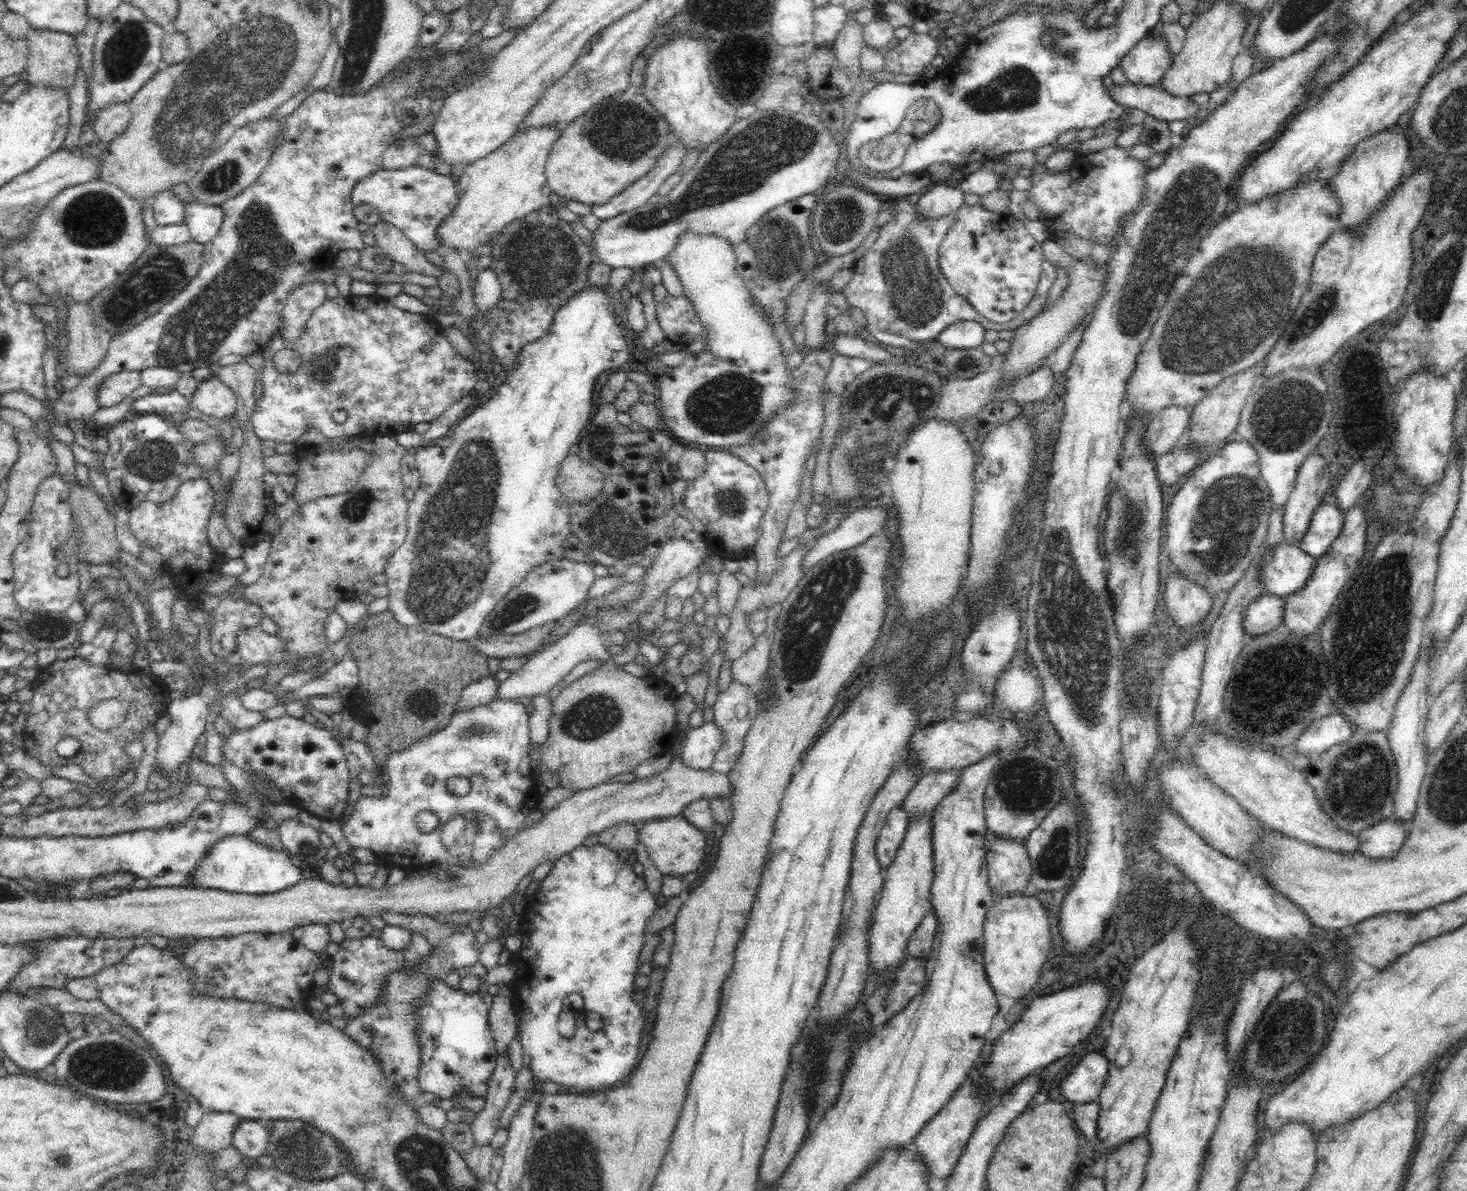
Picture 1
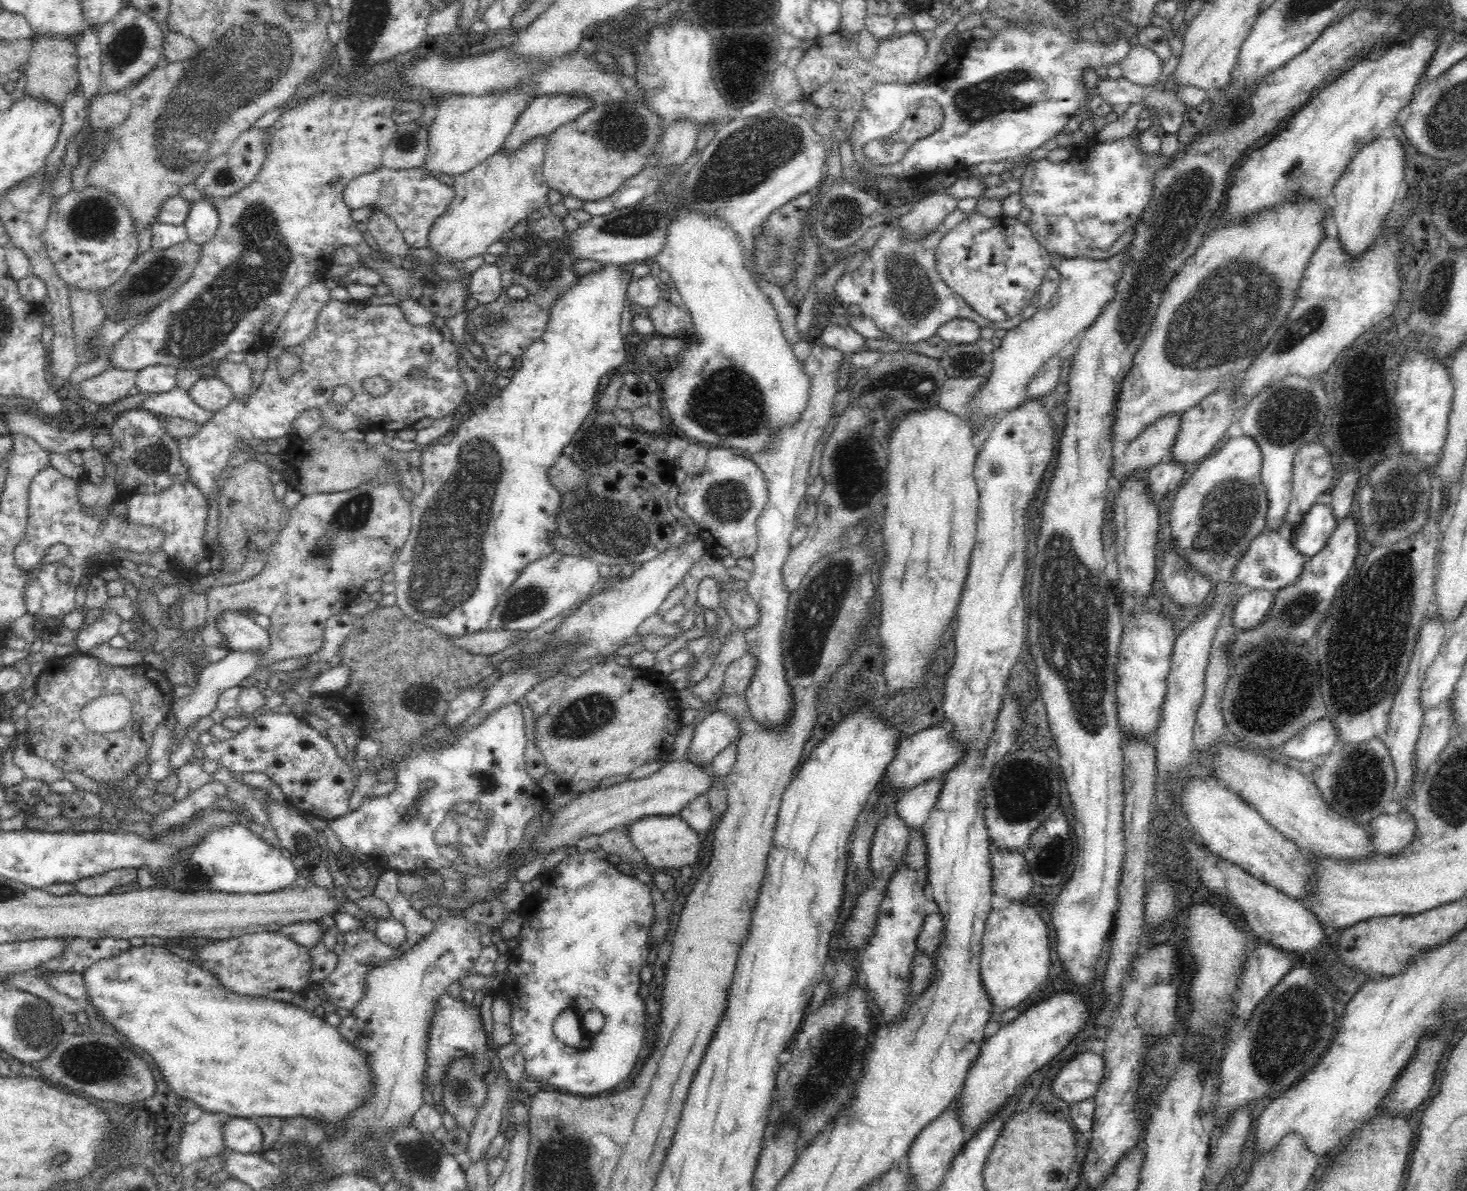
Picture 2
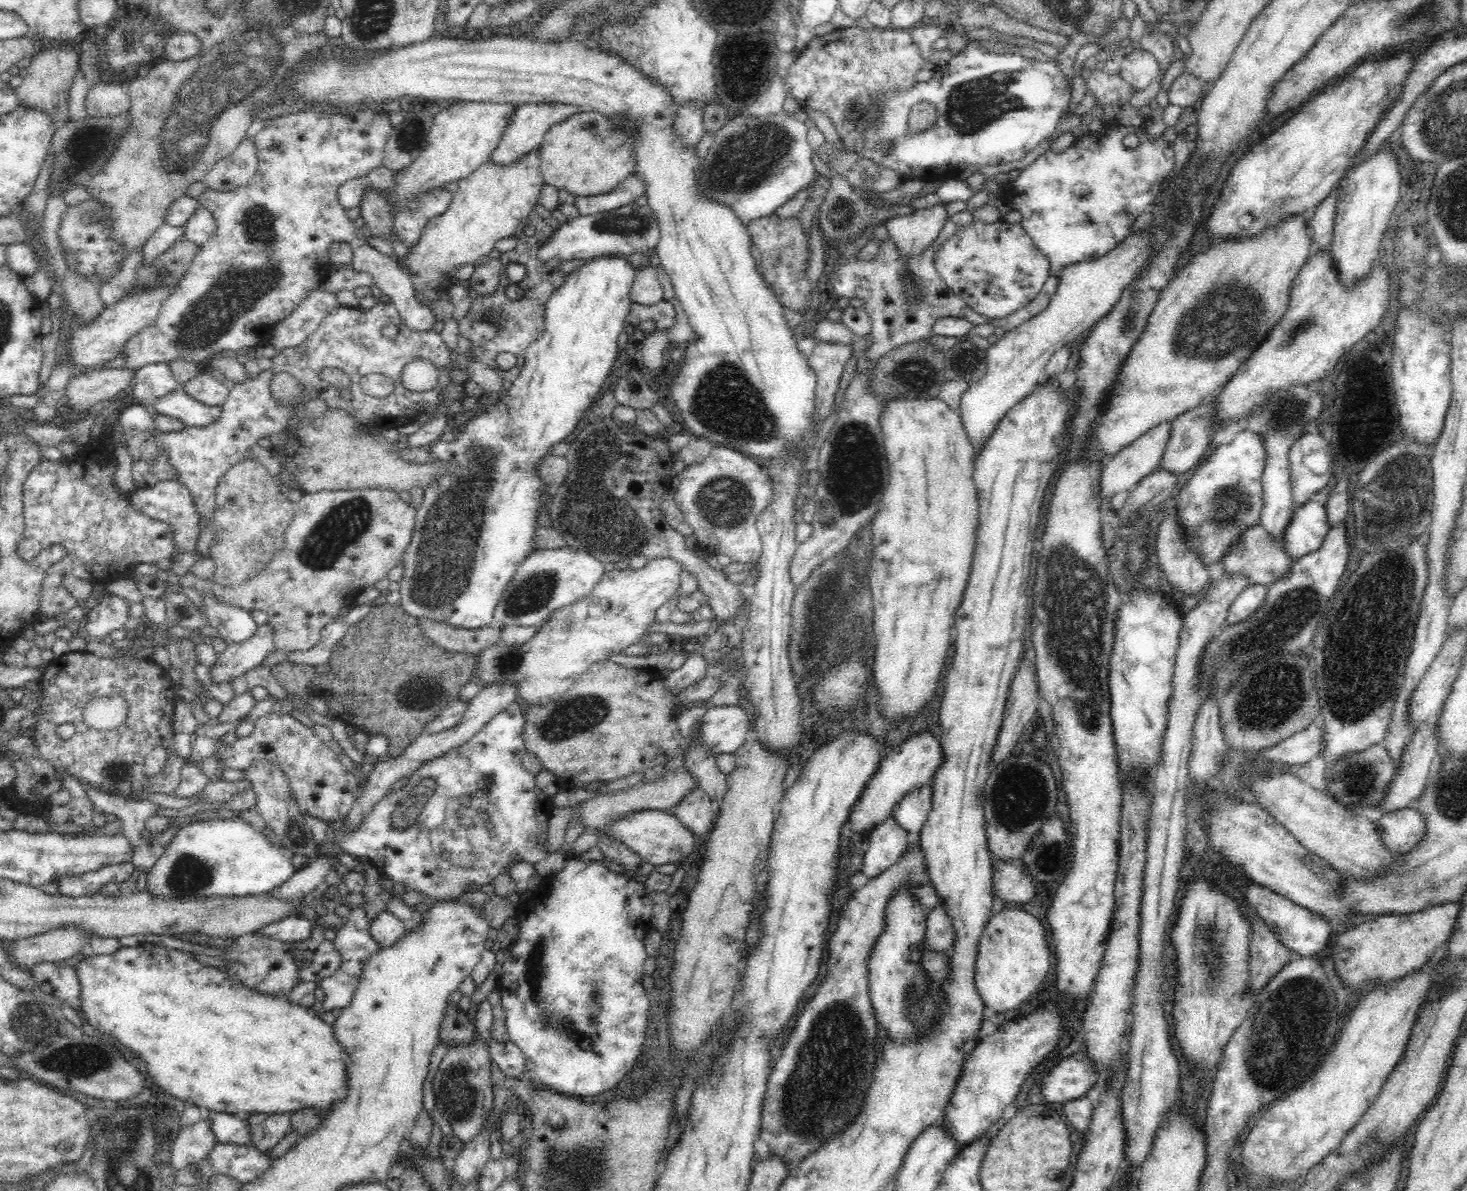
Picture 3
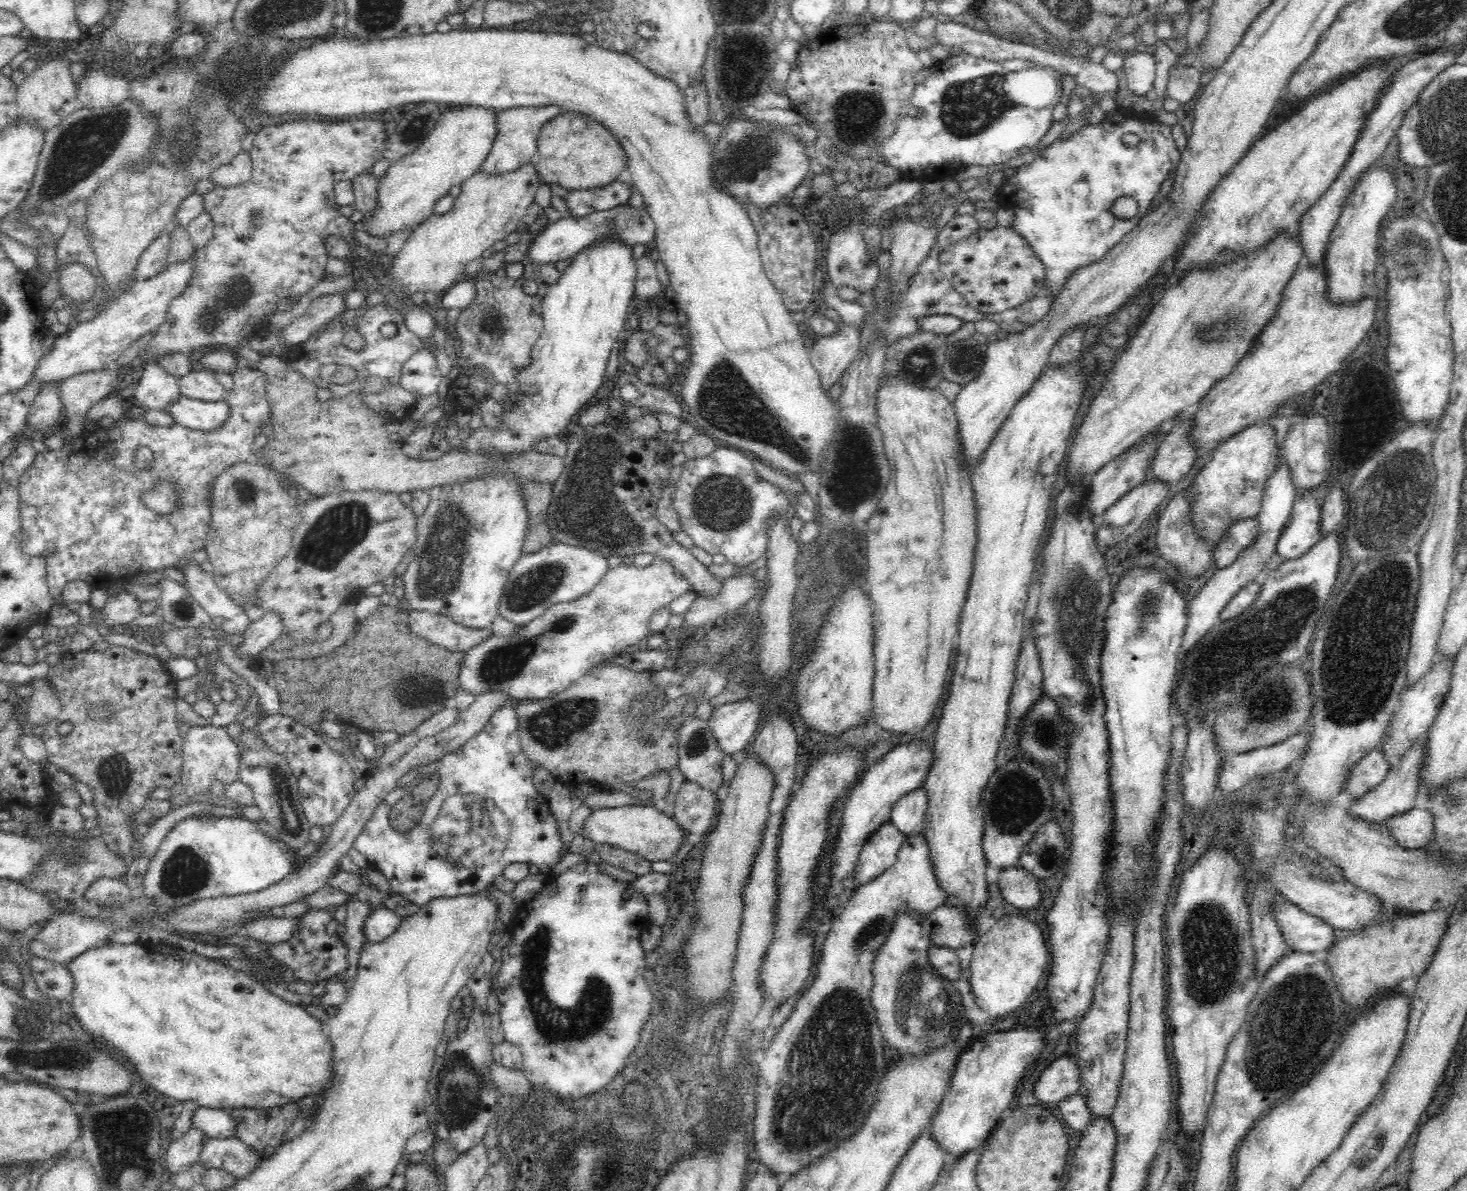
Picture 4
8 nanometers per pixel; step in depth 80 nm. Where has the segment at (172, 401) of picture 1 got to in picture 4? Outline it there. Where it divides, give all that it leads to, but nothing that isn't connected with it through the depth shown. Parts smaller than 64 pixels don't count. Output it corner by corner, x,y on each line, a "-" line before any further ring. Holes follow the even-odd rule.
180,396
170,408
170,416
181,426
210,434
220,430
228,422
230,407
224,400
203,402

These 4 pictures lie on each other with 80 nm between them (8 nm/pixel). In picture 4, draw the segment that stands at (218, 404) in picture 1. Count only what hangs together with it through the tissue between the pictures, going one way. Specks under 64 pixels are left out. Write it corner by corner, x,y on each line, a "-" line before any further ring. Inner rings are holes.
195,367
177,379
181,396
203,402
223,400
224,388
218,383
215,371

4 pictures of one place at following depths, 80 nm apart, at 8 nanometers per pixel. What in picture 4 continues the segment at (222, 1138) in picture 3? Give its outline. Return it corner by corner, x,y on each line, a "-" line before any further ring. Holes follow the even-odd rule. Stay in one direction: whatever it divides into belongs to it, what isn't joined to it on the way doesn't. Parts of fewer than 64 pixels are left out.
194,1104
189,1128
198,1129
210,1138
228,1138
236,1134
236,1123
227,1109
208,1108

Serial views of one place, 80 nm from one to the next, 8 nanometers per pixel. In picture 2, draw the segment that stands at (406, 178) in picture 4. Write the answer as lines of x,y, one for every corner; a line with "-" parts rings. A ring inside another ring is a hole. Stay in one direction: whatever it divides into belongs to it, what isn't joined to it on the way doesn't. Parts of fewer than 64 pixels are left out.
514,91
509,93
488,93
485,95
448,96
437,103
438,112
428,126
428,152
424,162
418,166
428,175
464,174
500,151
504,138
516,124
518,114
532,100
530,93

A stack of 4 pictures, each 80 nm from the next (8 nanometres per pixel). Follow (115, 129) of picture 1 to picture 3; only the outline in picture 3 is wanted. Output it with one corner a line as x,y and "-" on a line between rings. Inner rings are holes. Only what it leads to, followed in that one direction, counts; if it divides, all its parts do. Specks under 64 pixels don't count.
98,80
88,86
84,97
87,114
110,116
131,107
128,84

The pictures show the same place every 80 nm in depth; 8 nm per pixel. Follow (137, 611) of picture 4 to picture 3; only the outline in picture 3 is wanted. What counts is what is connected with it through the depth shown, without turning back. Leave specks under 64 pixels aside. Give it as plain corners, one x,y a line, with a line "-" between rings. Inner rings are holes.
110,594
86,614
81,633
86,639
96,641
96,638
104,638
111,630
122,629
132,617
130,605
128,599

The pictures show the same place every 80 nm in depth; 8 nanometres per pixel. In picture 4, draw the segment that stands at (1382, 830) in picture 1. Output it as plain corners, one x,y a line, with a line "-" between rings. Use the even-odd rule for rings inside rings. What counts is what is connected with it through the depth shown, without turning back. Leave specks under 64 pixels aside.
1412,807
1386,822
1390,834
1402,848
1420,849
1435,837
1435,817
1430,810

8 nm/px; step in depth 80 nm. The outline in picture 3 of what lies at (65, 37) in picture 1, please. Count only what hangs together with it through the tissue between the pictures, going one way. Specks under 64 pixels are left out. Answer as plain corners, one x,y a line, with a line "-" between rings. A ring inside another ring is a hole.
52,43
49,50
37,51
28,60
29,71
21,84
15,88
17,102
22,107
40,109
52,119
54,128
69,120
68,102
72,78
79,67
79,52
74,43

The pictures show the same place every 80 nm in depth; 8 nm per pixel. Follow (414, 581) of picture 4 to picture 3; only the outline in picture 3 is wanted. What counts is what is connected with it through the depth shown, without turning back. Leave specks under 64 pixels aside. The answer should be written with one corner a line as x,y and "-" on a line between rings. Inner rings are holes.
604,254
598,258
584,259
584,264
580,268
569,272
564,278
564,282
552,291
548,300
544,302
544,324
542,334
534,341
525,352
525,363
520,371
520,374
512,381
512,387
508,391
504,391
502,398
495,405
494,412
480,414
480,416
472,416
467,419
464,431
460,432
453,442
446,442
440,439
429,446
427,449
432,455
431,462
450,461
458,465
458,470
452,476
444,476
440,480
432,481
426,488
423,489
423,501
416,509
415,528
410,544
407,546
403,554
404,573
399,581
400,596
398,604
408,614
416,618
434,618
436,620
445,620
448,624
458,626
460,628
479,629
483,626
488,626
493,622
493,612
500,600
501,593
514,576
515,569
520,566
520,562
527,557
528,554
534,552
533,535
536,527
536,510
538,506
544,506
550,502
550,493
552,488
546,486
544,481
539,477
535,469
539,466
542,458
551,455
550,448
555,443
566,441
574,431
580,419
584,416
584,411
594,408
596,396
606,376
610,374
610,367
616,362
618,350
616,342
618,336
624,329
627,314
629,313
630,305
633,303
631,299
631,288
635,279
636,267
632,266
626,258
628,256
616,256
615,254

